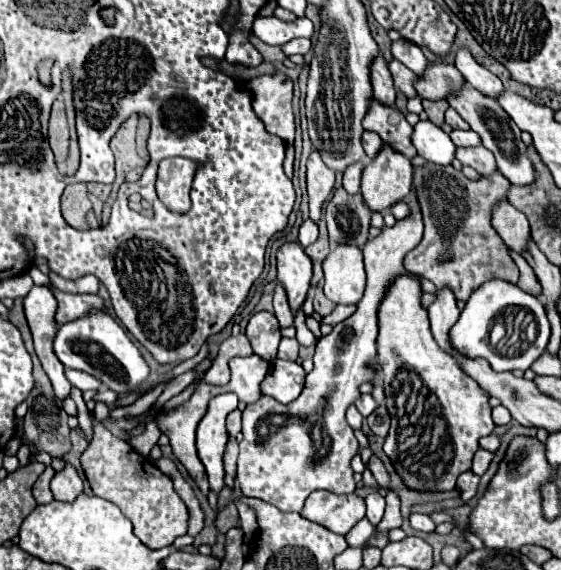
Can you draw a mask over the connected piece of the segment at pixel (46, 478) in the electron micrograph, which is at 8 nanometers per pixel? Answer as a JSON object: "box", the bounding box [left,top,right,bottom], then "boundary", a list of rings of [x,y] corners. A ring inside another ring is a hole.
{"box":[32,467,54,505],"boundary":[[[46,467],[44,473],[38,477],[38,481],[34,483],[32,495],[34,495],[34,499],[36,499],[38,505],[40,505],[40,503],[48,503],[48,501],[54,499],[54,497],[52,497],[52,491],[50,491],[50,479],[52,479],[52,477],[54,477],[54,469],[52,469],[52,467]]]}

